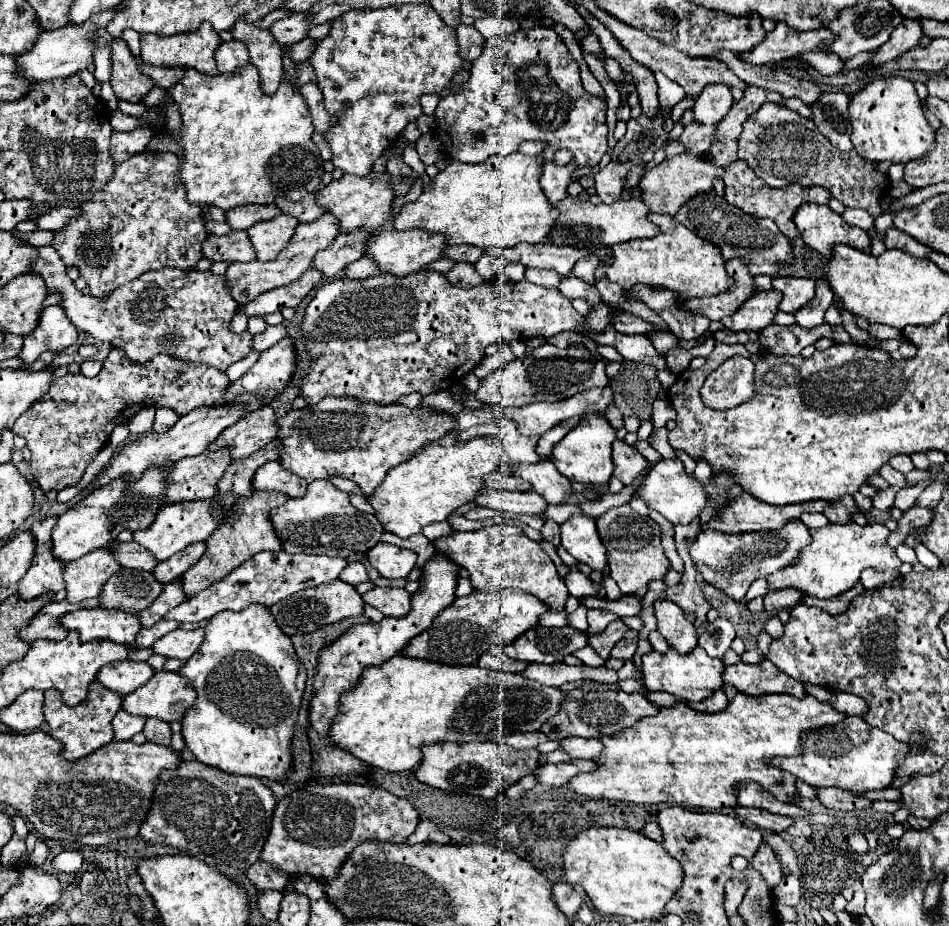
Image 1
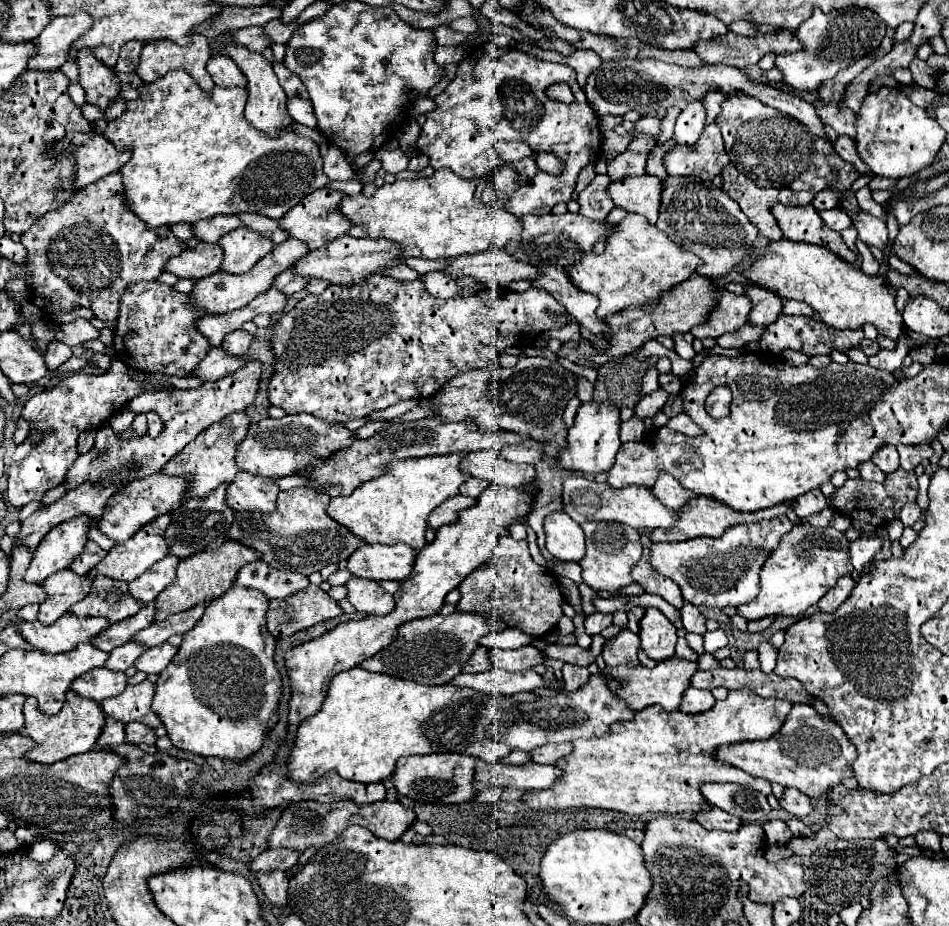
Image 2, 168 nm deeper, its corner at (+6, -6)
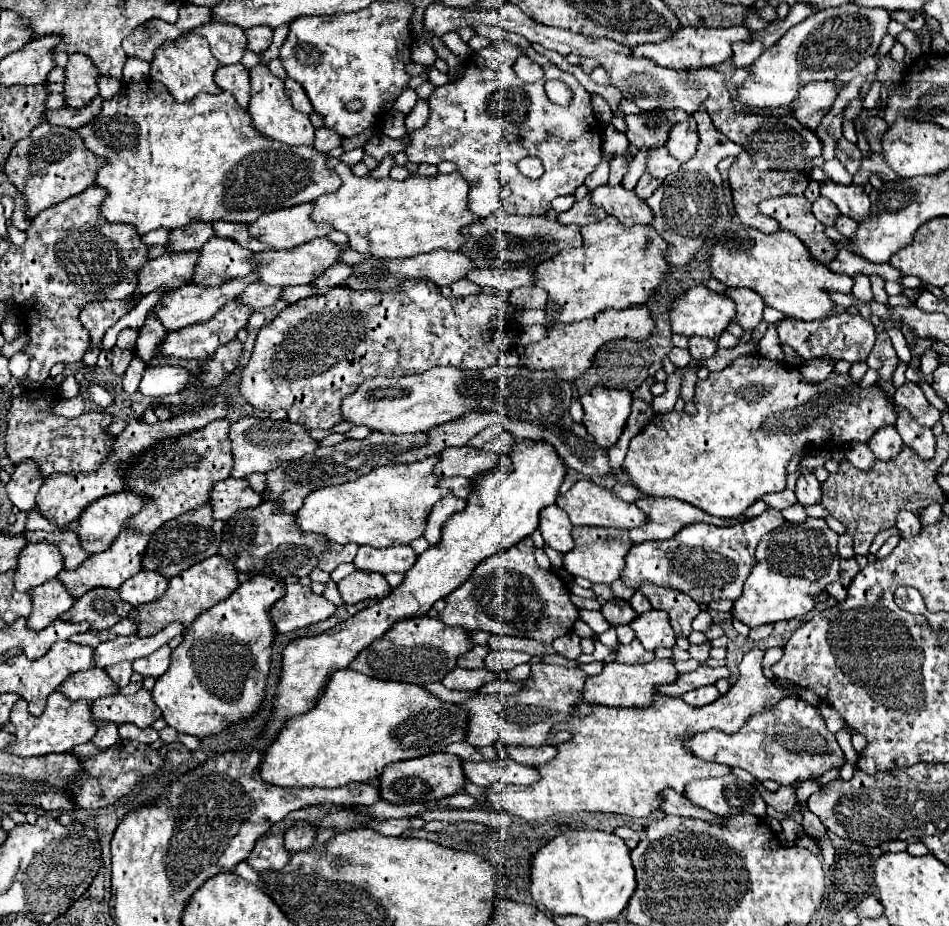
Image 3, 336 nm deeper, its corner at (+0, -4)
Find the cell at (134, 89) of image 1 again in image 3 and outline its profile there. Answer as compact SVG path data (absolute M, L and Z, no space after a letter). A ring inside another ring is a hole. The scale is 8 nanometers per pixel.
M72 53L68 57L68 63L64 67L64 95L66 95L66 107L80 109L90 103L92 97L98 95L96 79L98 69L94 69L92 61L84 57L82 53Z

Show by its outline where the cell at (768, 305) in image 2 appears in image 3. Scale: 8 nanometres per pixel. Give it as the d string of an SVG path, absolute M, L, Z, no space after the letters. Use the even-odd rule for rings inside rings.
M726 289L724 295L734 301L734 305L736 305L734 321L742 329L754 329L762 321L764 301L758 293L752 293L748 289Z

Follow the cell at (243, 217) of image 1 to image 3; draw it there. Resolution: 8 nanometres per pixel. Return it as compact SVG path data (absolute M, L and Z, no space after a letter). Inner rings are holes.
M194 221L192 225L174 229L168 235L166 249L168 253L184 253L184 251L198 251L210 237L214 235L210 223Z

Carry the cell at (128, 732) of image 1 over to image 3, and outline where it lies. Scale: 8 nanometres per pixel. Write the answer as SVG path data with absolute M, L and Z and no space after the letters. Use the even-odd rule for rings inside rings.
M94 721L94 723L96 723L96 727L98 727L98 731L96 731L96 735L90 739L90 743L94 743L96 747L108 749L108 747L112 747L112 745L120 739L120 735L118 735L118 725L114 725L114 723L110 723L110 721Z

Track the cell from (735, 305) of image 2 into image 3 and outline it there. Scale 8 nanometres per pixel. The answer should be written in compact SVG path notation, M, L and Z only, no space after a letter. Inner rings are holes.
M704 285L690 287L670 305L670 329L686 337L700 335L714 339L736 317L736 307L730 299L706 289Z

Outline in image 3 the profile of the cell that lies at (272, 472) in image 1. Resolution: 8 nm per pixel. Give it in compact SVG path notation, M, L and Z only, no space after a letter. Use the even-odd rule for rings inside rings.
M228 477L224 481L218 481L212 487L208 503L214 509L214 517L224 521L224 519L232 517L240 509L258 507L262 503L262 495L252 491L246 479Z

